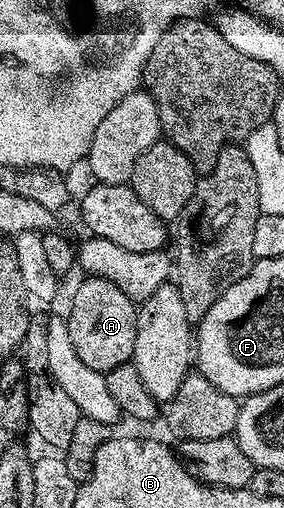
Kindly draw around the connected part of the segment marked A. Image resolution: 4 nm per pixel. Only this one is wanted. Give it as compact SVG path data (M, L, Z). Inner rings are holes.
M90 276L82 279L82 284L73 292L73 305L67 311L69 321L69 333L71 334L71 346L75 346L75 354L86 366L96 372L110 372L115 366L130 363L135 350L135 334L137 333L137 310L138 305L115 282L107 282L98 276Z

